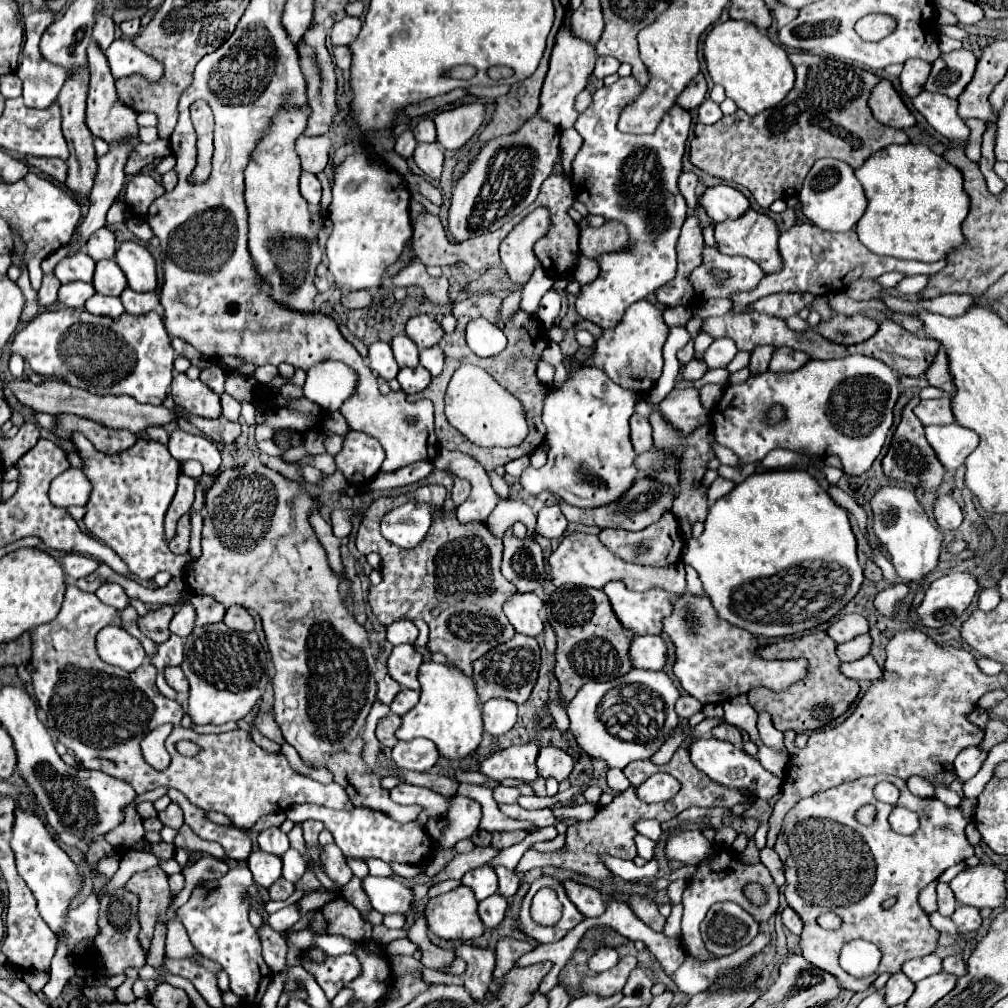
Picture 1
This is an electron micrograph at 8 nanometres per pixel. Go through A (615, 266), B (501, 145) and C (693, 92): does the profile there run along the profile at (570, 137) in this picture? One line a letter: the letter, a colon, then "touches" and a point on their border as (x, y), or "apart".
A: touches (579, 149)
B: touches (559, 143)
C: apart

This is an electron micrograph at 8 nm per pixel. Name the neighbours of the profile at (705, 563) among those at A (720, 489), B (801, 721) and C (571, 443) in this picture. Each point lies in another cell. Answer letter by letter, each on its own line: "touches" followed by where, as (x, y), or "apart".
A: touches (724, 495)
B: touches (790, 636)
C: apart

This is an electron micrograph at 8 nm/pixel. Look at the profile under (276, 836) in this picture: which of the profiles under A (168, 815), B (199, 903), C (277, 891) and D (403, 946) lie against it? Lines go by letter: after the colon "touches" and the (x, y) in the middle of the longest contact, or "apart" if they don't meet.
A: apart
B: apart
C: apart
D: apart

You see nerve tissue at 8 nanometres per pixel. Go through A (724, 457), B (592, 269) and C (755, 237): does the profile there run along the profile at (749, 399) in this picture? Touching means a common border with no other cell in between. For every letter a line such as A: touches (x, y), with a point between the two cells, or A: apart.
A: touches (731, 452)
B: apart
C: apart

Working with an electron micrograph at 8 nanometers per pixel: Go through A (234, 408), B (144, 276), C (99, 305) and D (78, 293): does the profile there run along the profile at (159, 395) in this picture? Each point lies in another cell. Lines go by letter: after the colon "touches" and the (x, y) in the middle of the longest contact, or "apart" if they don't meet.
A: apart
B: apart
C: touches (103, 315)
D: touches (72, 307)

